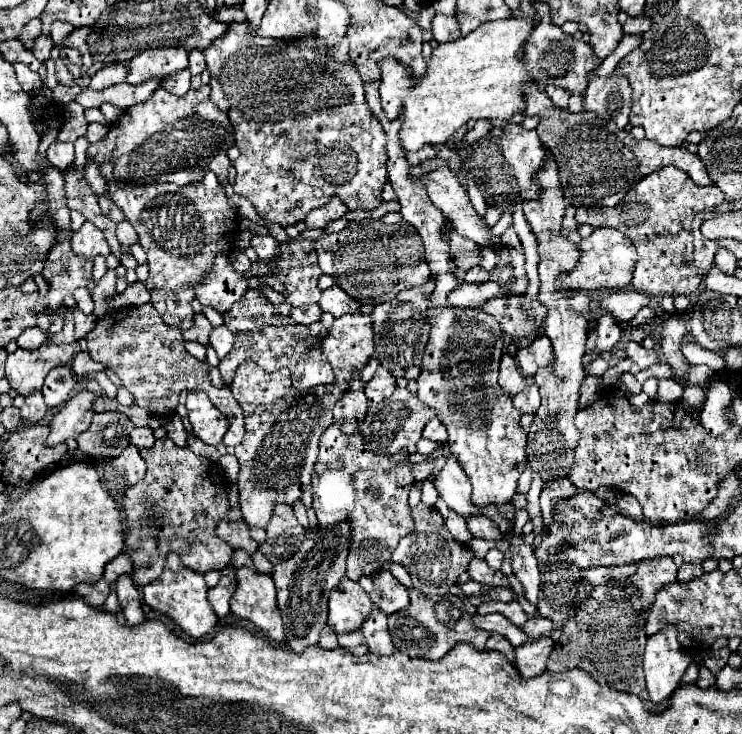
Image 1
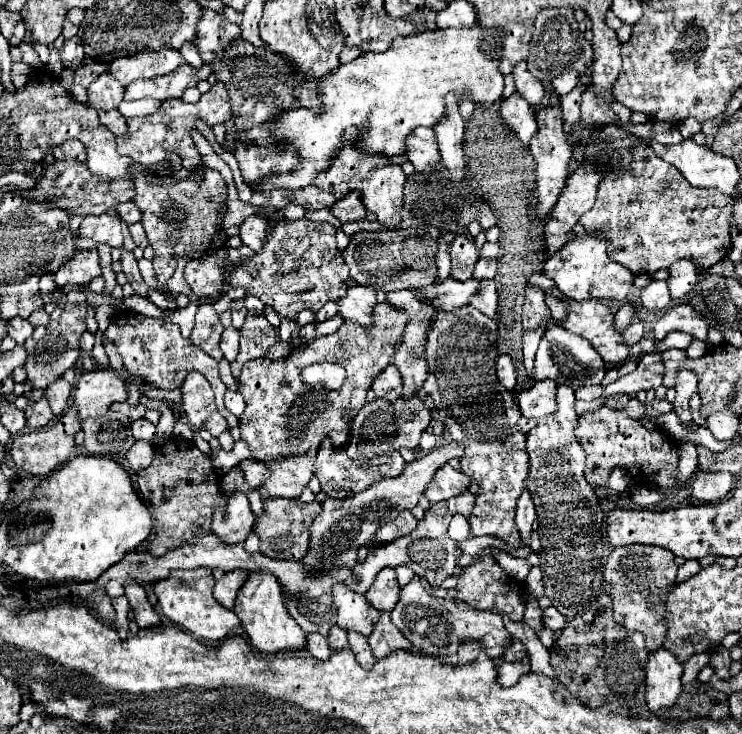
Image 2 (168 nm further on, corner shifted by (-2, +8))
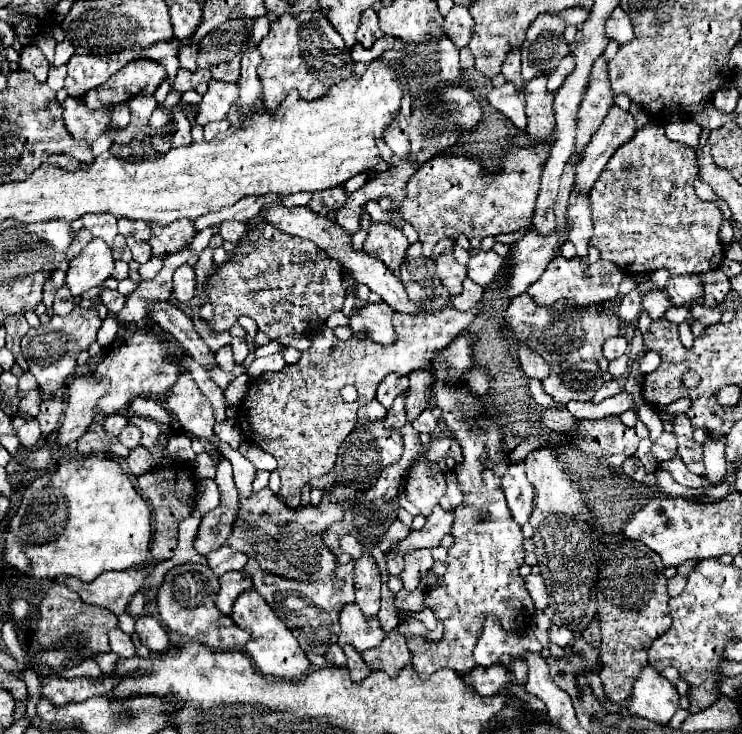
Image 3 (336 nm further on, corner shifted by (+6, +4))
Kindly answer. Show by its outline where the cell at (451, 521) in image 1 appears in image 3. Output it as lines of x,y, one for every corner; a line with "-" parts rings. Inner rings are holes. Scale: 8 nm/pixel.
453,478
453,480
449,480
447,494
443,496
443,500
439,504
443,510
455,510
461,502
463,502
463,492
459,490
459,482

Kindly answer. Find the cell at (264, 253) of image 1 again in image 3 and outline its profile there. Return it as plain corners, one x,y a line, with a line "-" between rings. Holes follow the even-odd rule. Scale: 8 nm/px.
223,222
219,234
223,240
231,244
239,244
239,240
247,234
247,224
245,222

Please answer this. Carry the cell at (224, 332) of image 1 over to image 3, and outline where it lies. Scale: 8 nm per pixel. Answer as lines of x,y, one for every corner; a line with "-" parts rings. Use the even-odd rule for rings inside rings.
223,346
215,352
215,360
217,364
221,366
221,370
225,372
231,372
235,368
235,362
233,362
233,352
231,352
231,346

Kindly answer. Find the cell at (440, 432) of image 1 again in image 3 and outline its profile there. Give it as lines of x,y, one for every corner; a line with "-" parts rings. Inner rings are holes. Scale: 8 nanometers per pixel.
425,408
425,410
421,412
421,416
413,422
413,428
415,428
419,434
423,434
423,432
433,434
433,432
435,432
435,428
437,428
437,420
433,418
433,414
431,414
429,408

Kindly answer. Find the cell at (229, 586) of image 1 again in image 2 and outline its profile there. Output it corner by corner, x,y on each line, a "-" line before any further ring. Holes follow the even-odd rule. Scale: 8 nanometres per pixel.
231,570
231,572
225,572
225,576
221,580
217,580
217,584
213,588
213,596
225,608
233,608
235,596
237,596
239,588
245,584
247,578
249,578
249,572
247,570

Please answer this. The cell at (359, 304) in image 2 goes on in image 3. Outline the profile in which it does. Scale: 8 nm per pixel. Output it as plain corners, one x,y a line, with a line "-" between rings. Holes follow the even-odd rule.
369,302
363,308
353,308
353,314
349,316
349,326
353,332
367,332
369,340
375,340
379,344
391,344
395,340
391,312
393,310
383,302

